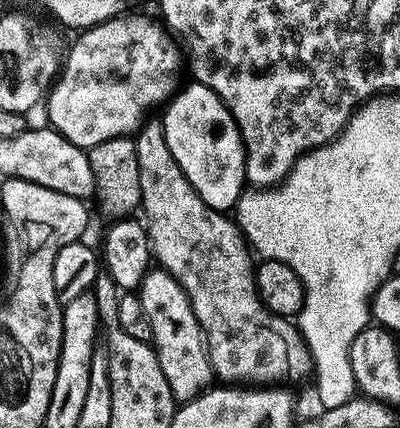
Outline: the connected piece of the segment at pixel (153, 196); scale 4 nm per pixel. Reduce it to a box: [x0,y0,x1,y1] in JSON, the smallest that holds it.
[134,124,311,383]

